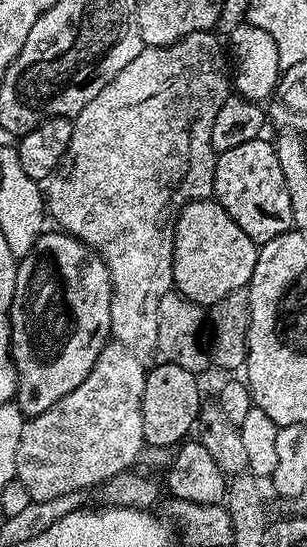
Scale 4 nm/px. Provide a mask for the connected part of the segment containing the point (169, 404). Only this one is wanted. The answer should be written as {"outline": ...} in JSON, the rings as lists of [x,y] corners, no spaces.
{"outline":[[[164,362],[158,363],[158,365],[158,368],[150,367],[145,377],[143,410],[141,411],[143,414],[143,434],[145,435],[146,445],[172,449],[174,446],[180,445],[190,435],[188,432],[192,428],[194,431],[201,414],[203,397],[201,397],[201,388],[197,385],[198,377],[194,373],[183,370],[183,366],[175,366]]]}

